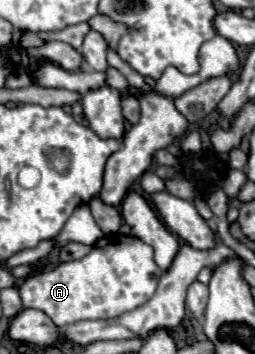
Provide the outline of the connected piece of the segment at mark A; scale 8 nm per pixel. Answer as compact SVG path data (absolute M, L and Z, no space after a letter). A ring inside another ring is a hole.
M108 234L84 258L62 262L54 270L28 276L20 286L20 298L24 308L42 310L56 326L66 326L80 320L116 318L146 304L156 292L160 276L162 272L152 260L152 248L148 244L134 236Z

